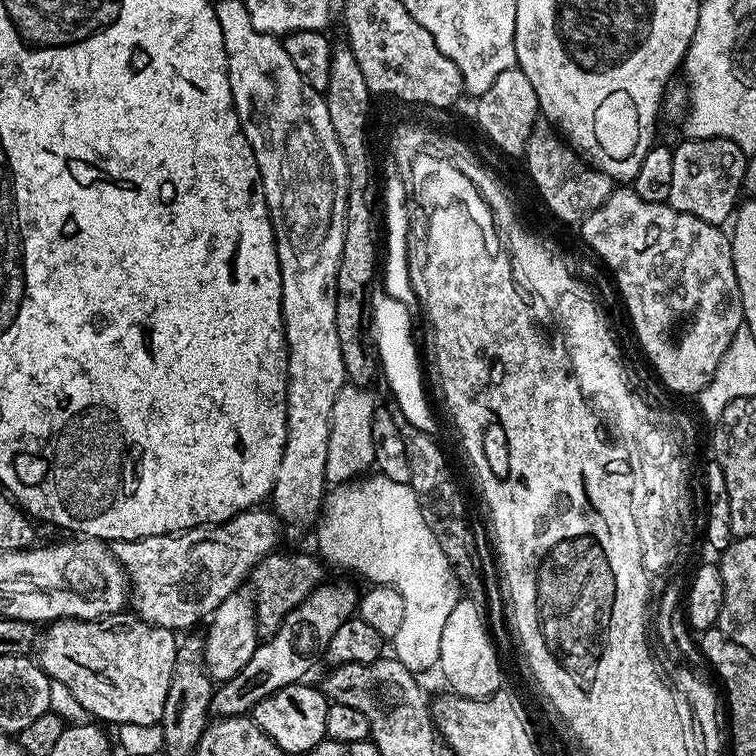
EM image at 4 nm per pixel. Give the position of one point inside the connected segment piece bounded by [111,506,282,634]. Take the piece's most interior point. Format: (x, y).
(175, 581)

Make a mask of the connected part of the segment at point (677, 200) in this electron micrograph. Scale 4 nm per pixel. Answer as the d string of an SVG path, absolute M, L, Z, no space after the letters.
M717 136L701 140L684 138L681 141L680 145L672 148L674 175L670 178L667 203L674 210L702 218L702 222L727 225L733 219L742 196L744 171L748 165L745 152L734 142Z

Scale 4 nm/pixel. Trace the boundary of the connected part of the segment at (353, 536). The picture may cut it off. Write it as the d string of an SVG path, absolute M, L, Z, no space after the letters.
M368 474L347 484L335 485L324 497L315 528L315 551L329 565L332 563L340 568L357 568L366 579L372 580L368 582L373 585L389 584L398 590L398 594L402 594L402 626L390 640L390 648L396 651L393 652L394 659L402 662L406 670L417 674L423 674L427 668L435 669L440 663L442 629L446 626L446 618L450 618L450 610L454 610L462 598L462 589L452 571L448 555L442 546L438 546L438 538L434 538L430 526L426 526L426 518L422 518L420 503L411 484L394 482L379 474Z

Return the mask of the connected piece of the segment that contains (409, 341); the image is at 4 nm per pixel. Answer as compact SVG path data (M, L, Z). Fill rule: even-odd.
M382 288L372 291L372 329L375 334L377 359L395 401L412 426L428 435L435 435L438 424L432 414L420 368L420 358L414 342L411 309L389 296Z

